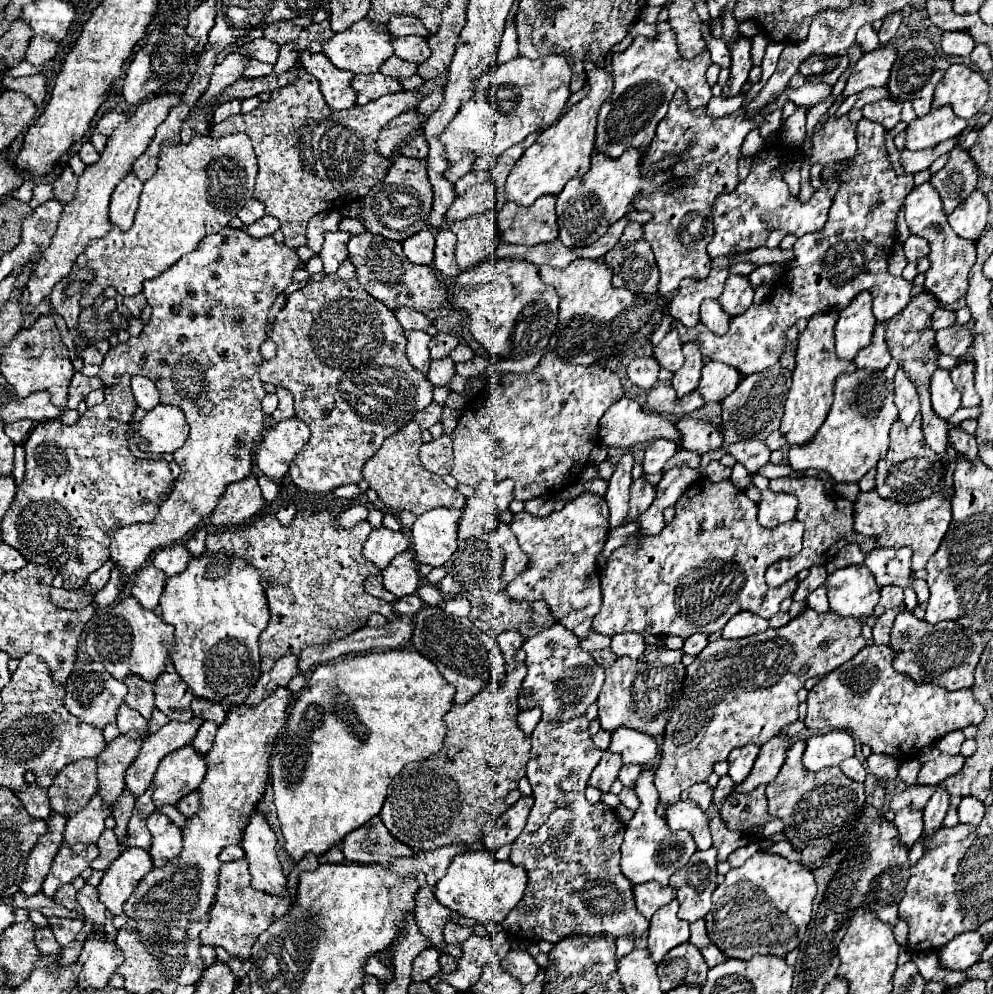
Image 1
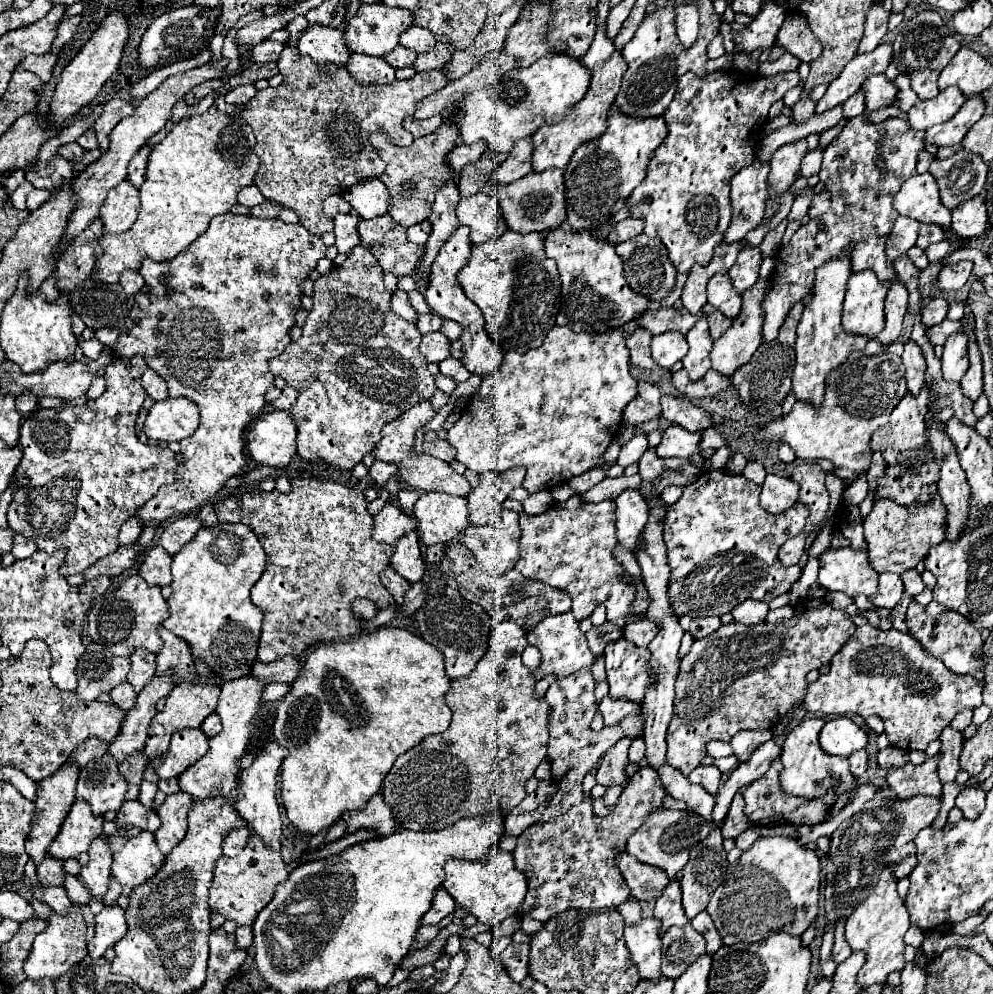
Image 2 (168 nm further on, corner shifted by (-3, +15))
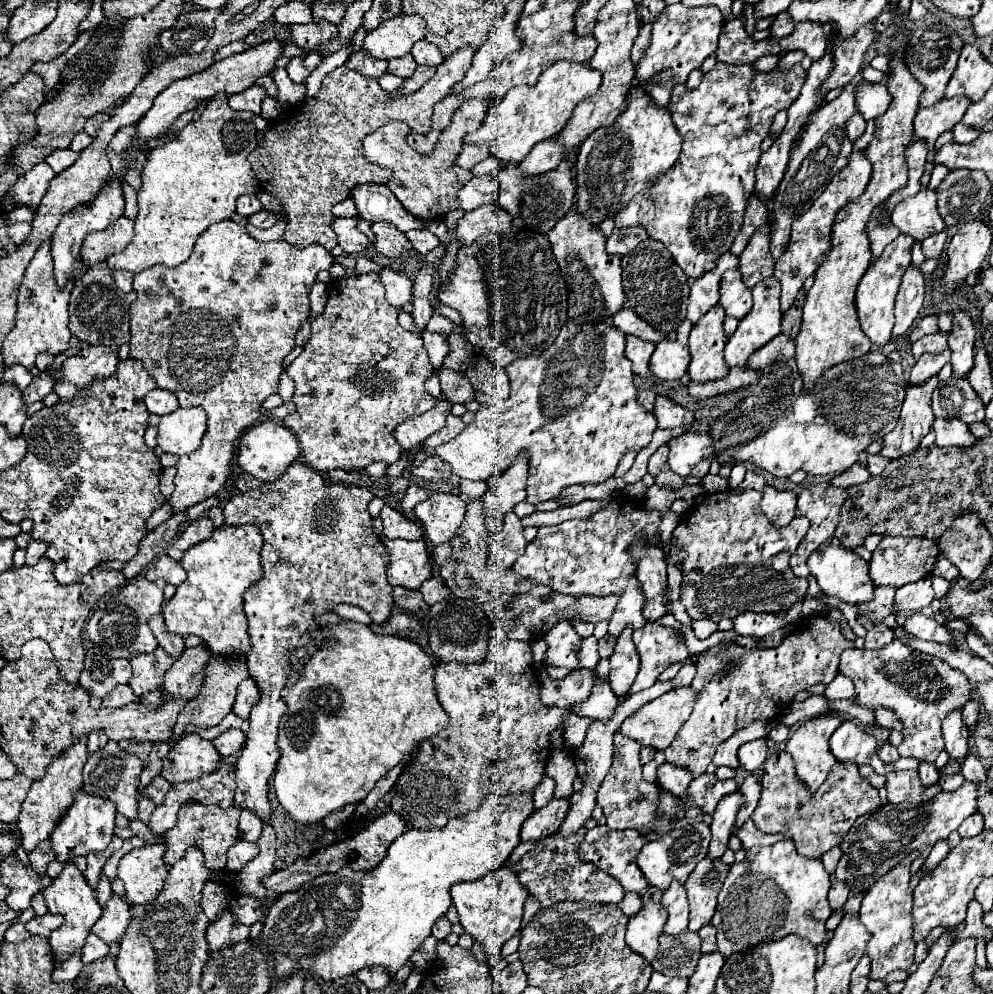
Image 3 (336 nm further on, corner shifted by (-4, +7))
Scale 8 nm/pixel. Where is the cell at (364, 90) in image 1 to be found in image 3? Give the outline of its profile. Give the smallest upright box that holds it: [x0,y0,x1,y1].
[346,51,388,77]

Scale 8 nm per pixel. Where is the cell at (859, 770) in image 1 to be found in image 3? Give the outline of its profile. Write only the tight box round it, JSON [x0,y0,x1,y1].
[860,765,886,789]

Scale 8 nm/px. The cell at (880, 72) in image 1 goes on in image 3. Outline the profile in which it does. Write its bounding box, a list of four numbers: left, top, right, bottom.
[770,83,856,259]

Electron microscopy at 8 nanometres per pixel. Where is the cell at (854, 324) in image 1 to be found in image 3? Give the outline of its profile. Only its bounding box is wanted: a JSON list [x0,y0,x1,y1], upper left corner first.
[856,235,914,345]

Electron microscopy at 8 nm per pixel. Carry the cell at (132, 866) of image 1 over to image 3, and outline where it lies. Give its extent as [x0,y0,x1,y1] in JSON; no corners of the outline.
[118,843,168,905]

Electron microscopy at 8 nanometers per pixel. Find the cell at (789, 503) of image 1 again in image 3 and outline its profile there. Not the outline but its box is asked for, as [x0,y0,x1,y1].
[762,485,796,527]

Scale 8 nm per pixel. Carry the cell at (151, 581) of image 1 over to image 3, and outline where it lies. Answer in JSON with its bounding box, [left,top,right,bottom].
[146,555,186,585]

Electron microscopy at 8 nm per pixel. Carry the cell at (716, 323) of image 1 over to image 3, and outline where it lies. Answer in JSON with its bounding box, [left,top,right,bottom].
[720,269,752,319]

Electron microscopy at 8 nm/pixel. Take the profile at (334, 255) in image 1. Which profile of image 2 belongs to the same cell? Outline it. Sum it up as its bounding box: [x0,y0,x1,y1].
[335,213,359,253]

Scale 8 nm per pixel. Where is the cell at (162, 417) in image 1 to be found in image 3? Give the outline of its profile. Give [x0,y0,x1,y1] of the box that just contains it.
[158,407,206,455]

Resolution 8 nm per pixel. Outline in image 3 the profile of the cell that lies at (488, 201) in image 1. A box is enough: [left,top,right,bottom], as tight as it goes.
[520,139,564,177]

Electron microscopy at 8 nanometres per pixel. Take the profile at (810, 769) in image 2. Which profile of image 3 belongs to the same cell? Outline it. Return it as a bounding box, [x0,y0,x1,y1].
[786,715,842,791]

